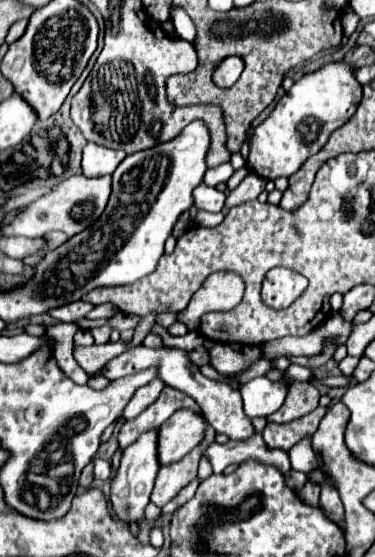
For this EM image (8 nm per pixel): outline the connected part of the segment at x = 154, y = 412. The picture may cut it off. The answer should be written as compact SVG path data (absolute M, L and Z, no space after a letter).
M164 387L160 397L146 411L142 411L138 417L134 417L122 425L120 435L118 435L120 447L124 449L128 445L132 445L132 441L136 441L136 435L140 435L152 427L160 427L176 409L182 409L182 407L188 407L188 409L200 413L200 407L196 405L196 401L192 401L192 397L188 397L186 393L182 393L174 387Z

